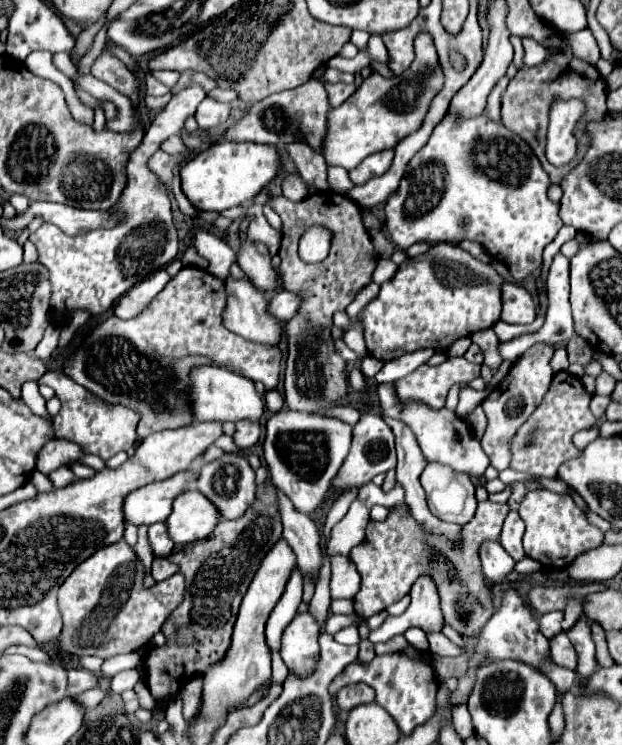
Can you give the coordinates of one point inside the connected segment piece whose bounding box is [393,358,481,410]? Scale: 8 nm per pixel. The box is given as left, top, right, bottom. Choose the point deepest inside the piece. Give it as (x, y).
(429, 384)

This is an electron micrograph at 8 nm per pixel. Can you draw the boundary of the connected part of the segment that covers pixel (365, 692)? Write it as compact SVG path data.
M349 684L337 692L337 706L343 714L353 710L353 706L369 704L375 700L375 690L369 684Z

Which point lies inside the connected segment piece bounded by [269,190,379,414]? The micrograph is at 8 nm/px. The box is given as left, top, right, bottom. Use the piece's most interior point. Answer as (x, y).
(316, 376)

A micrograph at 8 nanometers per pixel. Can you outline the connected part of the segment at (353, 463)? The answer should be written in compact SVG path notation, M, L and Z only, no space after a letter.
M365 412L361 416L361 420L353 428L353 444L351 444L351 450L349 450L349 454L347 454L341 470L337 472L337 478L333 478L331 490L325 496L325 500L329 500L331 494L335 494L335 492L343 492L343 490L349 490L349 488L361 488L363 484L371 482L377 474L395 470L395 466L397 466L397 456L395 456L393 432L383 422L381 414L377 414L377 412Z

